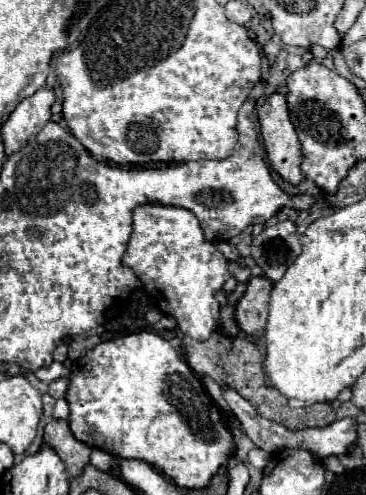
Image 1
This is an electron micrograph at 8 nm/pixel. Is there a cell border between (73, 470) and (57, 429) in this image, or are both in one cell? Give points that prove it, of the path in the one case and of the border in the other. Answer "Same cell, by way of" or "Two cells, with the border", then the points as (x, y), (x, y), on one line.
Same cell, by way of (67, 450)

